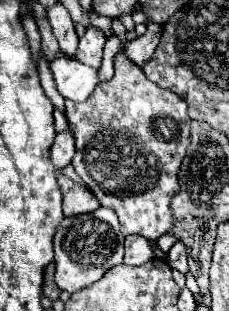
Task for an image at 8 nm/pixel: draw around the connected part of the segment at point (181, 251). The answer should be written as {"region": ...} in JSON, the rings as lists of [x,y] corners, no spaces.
{"region":[[[176,242],[166,256],[166,263],[172,268],[186,275],[189,271],[187,251],[182,242]]]}

